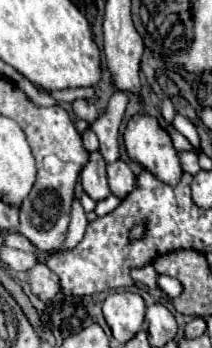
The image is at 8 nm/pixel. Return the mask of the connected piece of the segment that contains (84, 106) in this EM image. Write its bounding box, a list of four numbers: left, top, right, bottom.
[72,98,98,124]

